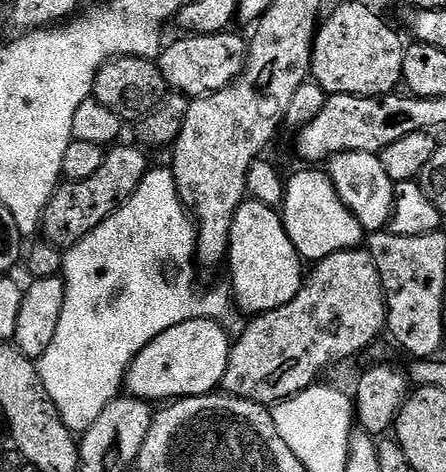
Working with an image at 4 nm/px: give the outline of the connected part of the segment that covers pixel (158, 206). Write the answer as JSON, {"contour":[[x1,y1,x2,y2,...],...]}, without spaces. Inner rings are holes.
{"contour":[[163,168,163,170,148,169,147,174,143,177,141,184,137,188,137,192,133,192,133,196,129,201,115,212,113,216,107,218,101,225,98,225,89,236,85,236,77,245,70,247,64,253,63,273,61,277,66,284,65,308,61,312,61,317,57,322,57,336,53,336,53,344,49,344,46,352,37,359,37,365,39,375,41,376,41,384,45,388,45,392,49,392,49,400,53,400,53,404,65,424,65,428,69,428,72,434,82,436,91,427,93,420,97,420,97,416,101,416,101,412,105,412,107,405,114,398,120,397,121,387,124,385,124,378,127,370,130,368,131,362,155,337,160,336,166,329,181,324,183,321,193,320,194,318,226,320,225,318,229,317,231,312,233,313,233,299,230,289,224,288,222,290,221,287,215,286,212,290,199,290,198,284,195,283,196,256,197,226,193,221,192,215,183,207,183,201,181,201,177,192,175,178,171,175,170,169,167,168]]}

